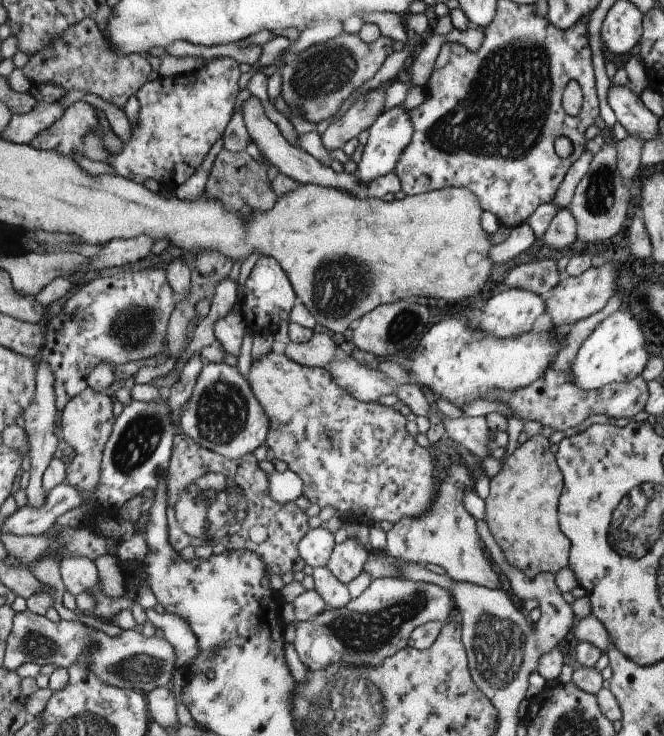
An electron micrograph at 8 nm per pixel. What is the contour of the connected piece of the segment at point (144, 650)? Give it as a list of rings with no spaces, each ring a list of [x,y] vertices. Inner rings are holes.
[[[25,610],[21,614],[15,614],[13,618],[13,630],[7,640],[5,650],[5,662],[3,668],[9,668],[17,672],[23,664],[55,664],[57,668],[71,668],[77,664],[85,654],[89,654],[97,644],[97,652],[93,652],[91,658],[91,672],[101,676],[101,680],[109,686],[121,688],[121,690],[139,690],[145,696],[151,694],[157,688],[167,688],[173,672],[177,670],[177,654],[175,646],[161,638],[145,638],[139,628],[121,632],[119,636],[109,636],[103,630],[95,630],[81,620],[61,620],[53,622],[47,616],[35,614],[33,610]]]

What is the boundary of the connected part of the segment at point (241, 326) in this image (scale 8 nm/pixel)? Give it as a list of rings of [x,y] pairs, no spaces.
[[[235,312],[229,314],[225,318],[221,318],[215,324],[215,334],[217,334],[217,344],[223,346],[223,350],[231,356],[231,360],[235,360],[241,352],[243,346],[243,338],[247,332],[247,322],[245,322],[245,314],[243,312]]]

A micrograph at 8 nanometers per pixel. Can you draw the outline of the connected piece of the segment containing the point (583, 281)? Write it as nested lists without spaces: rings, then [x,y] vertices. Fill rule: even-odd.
[[[601,264],[601,266],[591,266],[589,270],[585,270],[585,274],[579,274],[575,278],[567,278],[567,276],[561,276],[559,284],[551,290],[551,298],[545,300],[545,308],[547,308],[547,314],[551,314],[551,322],[553,322],[553,328],[557,326],[567,326],[567,324],[575,324],[579,322],[581,318],[587,318],[591,314],[597,314],[605,302],[617,292],[617,284],[615,284],[615,278],[617,278],[617,270],[613,268],[613,264]]]

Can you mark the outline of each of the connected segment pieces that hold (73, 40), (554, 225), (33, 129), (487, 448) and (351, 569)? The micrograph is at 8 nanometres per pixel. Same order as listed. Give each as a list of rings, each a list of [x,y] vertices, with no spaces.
[[[85,18],[83,22],[79,22],[77,26],[69,28],[67,34],[63,34],[63,38],[59,38],[51,48],[45,48],[41,52],[37,52],[35,56],[29,58],[27,66],[23,68],[23,74],[27,76],[27,80],[31,84],[55,84],[69,90],[85,90],[89,94],[95,94],[107,102],[113,102],[117,108],[123,110],[123,106],[127,104],[129,96],[139,94],[139,90],[149,82],[149,74],[153,72],[147,56],[143,54],[131,54],[131,56],[119,56],[111,46],[109,40],[103,36],[103,30],[99,26],[99,22],[95,18]]]
[[[559,210],[553,220],[549,222],[547,230],[545,230],[545,236],[541,238],[539,244],[545,244],[547,248],[563,248],[571,242],[577,240],[577,222],[571,214],[571,210]]]
[[[39,102],[37,108],[31,114],[13,116],[13,122],[5,130],[1,138],[7,138],[15,144],[31,144],[41,132],[49,130],[55,122],[61,122],[61,118],[67,114],[67,106],[63,102]]]
[[[441,416],[443,430],[461,448],[467,448],[475,458],[487,458],[493,452],[493,440],[489,440],[489,426],[485,418],[445,418]]]
[[[349,538],[347,542],[337,544],[329,568],[343,584],[349,584],[361,574],[361,570],[365,570],[369,558],[371,558],[369,544],[363,546],[357,538]]]

